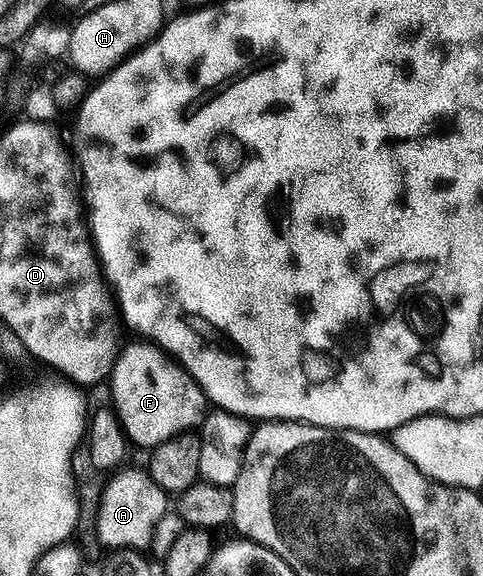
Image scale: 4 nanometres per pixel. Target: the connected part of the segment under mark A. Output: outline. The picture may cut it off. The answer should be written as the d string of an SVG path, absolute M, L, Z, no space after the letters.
M145 468L121 469L107 480L102 491L98 508L98 544L105 548L107 545L110 551L142 551L149 546L154 525L168 512L168 494L150 478Z

